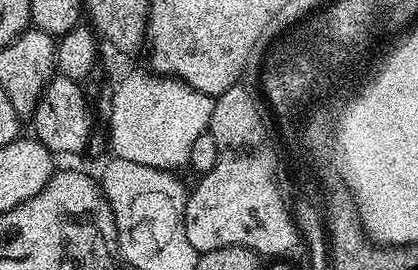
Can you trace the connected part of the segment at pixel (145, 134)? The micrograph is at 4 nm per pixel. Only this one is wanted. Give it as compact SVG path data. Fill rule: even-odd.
M134 71L131 75L126 75L119 82L115 82L114 96L112 97L112 109L108 113L108 119L110 119L110 143L114 146L113 154L117 158L123 159L124 161L136 161L136 165L148 165L149 167L155 167L161 171L173 172L174 167L185 168L190 161L190 150L192 149L193 143L196 141L196 137L207 134L210 118L212 117L212 109L214 108L214 99L209 95L200 93L196 89L192 89L192 85L188 85L183 79L175 79L169 75L159 75L157 73L149 73L145 75L142 71Z

